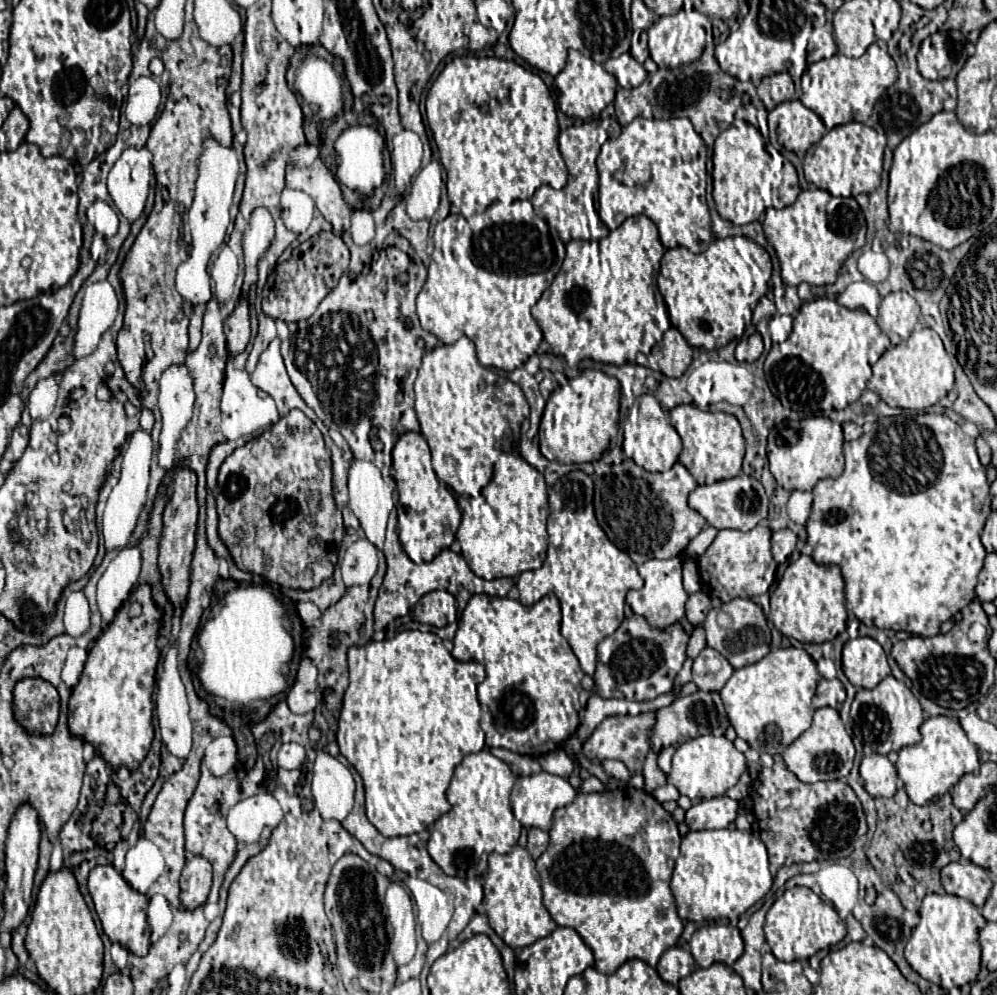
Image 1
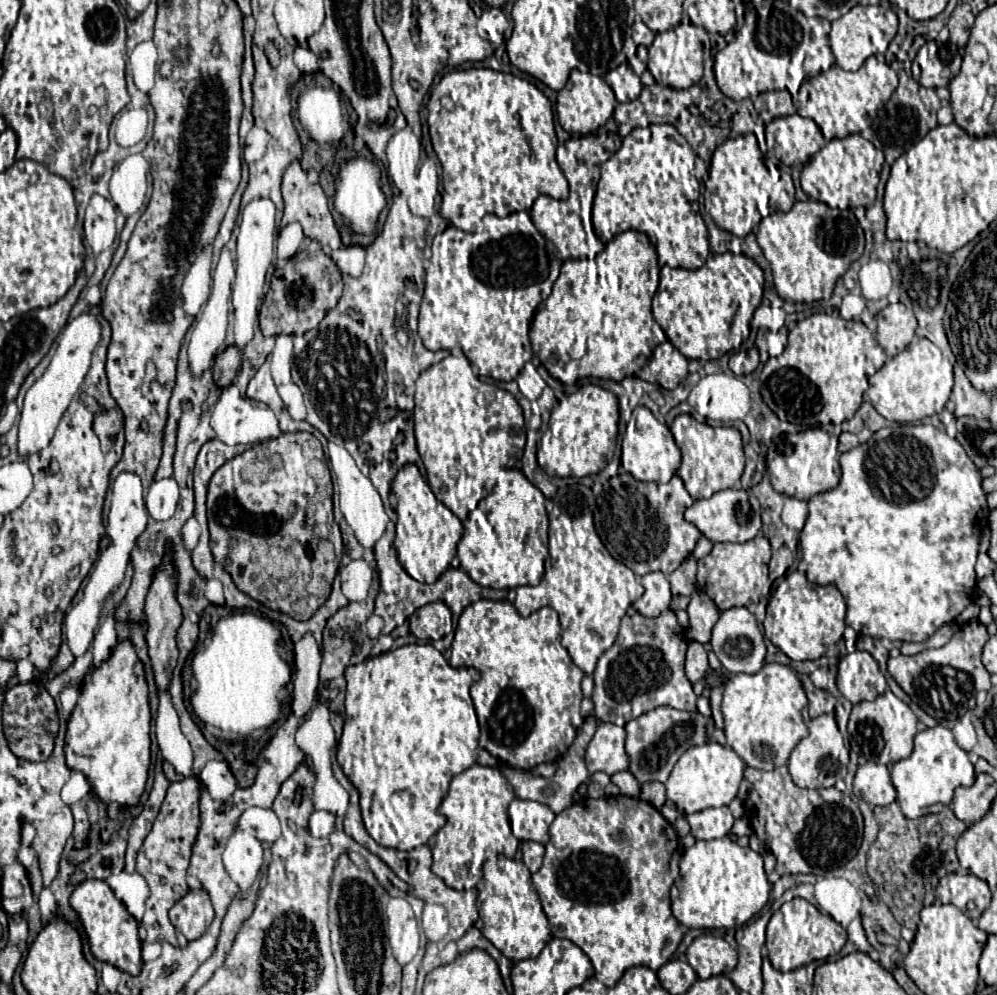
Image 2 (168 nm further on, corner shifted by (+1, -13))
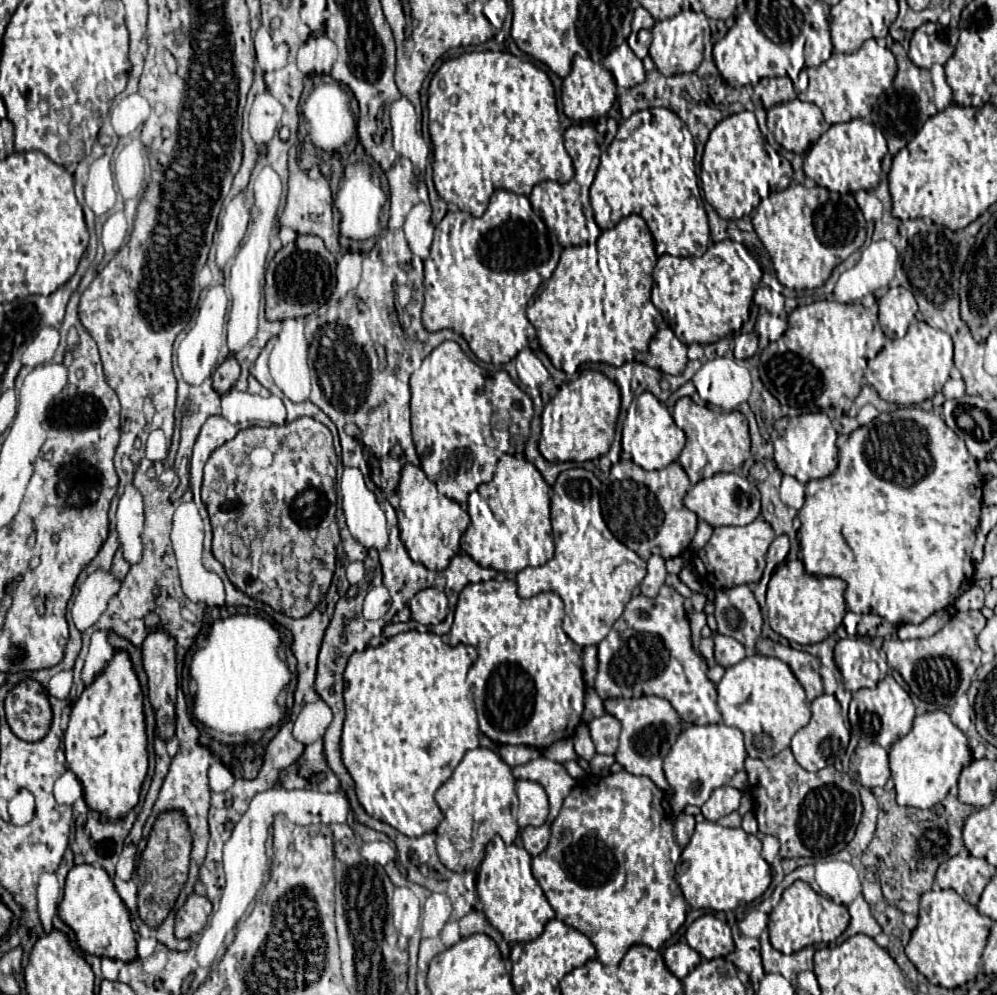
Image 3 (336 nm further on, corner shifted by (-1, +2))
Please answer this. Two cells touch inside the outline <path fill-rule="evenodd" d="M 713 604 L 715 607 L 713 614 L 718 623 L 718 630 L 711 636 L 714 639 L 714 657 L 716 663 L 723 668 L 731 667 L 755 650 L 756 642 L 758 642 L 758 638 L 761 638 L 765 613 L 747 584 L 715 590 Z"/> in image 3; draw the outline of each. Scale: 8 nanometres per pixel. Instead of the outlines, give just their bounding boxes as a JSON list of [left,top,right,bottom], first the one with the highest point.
[[713,585,765,653],[711,631,747,668]]

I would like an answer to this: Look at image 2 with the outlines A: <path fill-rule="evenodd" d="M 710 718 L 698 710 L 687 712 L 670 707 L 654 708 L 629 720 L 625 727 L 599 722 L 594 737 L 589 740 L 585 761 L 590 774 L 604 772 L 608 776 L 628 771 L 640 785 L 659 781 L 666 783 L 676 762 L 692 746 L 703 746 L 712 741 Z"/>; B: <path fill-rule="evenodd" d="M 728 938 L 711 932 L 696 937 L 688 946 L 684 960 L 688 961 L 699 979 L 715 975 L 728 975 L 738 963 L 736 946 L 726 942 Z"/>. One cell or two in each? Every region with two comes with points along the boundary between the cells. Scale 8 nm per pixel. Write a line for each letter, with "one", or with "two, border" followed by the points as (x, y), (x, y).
A: two, border (625, 727), (624, 746), (625, 752), (629, 757), (629, 769)
B: one

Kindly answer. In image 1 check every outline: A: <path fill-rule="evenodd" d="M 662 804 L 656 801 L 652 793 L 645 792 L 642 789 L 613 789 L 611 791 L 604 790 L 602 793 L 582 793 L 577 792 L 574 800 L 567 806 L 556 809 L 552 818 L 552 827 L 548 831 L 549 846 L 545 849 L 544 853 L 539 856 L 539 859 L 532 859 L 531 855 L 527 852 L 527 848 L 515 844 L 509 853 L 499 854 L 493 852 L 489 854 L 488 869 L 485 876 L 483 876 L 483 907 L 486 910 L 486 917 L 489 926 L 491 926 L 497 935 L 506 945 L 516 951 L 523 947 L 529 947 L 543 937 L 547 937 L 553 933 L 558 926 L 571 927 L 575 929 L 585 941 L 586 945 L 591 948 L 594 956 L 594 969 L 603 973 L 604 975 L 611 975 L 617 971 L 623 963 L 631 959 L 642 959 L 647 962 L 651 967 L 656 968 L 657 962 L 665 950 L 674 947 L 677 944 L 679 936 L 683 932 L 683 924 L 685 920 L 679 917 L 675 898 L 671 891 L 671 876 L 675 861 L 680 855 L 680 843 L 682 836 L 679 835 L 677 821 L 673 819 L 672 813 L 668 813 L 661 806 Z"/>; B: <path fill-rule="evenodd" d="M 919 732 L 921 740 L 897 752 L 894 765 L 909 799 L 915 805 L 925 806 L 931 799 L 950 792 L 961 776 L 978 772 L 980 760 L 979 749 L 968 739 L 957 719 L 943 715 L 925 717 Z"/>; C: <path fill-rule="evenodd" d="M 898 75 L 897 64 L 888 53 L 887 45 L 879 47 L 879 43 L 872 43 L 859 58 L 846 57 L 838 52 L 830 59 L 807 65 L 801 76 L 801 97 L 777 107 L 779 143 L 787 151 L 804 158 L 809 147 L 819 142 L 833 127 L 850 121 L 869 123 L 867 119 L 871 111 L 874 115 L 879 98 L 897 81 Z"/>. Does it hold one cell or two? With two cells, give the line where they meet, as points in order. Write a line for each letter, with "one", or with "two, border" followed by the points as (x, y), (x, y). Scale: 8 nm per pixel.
A: two, border (536, 860), (535, 871), (542, 891), (542, 904), (558, 925)
B: one
C: two, border (797, 100), (800, 100), (810, 108), (828, 129)

